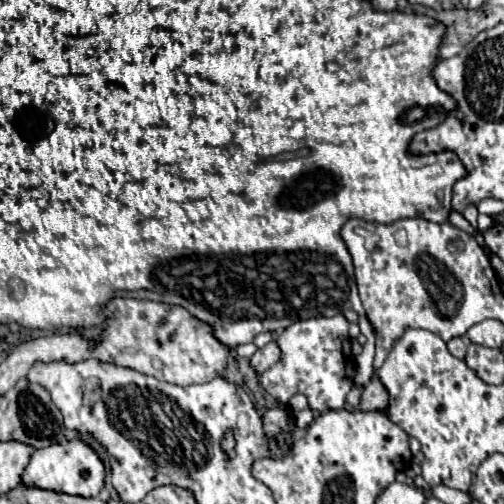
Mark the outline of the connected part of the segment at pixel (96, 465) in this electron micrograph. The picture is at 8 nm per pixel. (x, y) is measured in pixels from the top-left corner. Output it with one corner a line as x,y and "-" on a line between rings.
80,439
68,441
66,445
50,445
46,449
34,451
26,471
22,473
22,483
30,483
30,487
42,487
48,491
80,495
80,497
98,497
104,487
104,465
98,455

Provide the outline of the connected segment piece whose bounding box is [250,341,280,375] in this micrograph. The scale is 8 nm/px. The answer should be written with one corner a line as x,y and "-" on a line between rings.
272,341
272,343
268,343
268,345
262,347
262,349
258,349
258,351
252,355
250,365
252,365
252,369
260,375
260,373
264,373
268,367
272,367
278,359
280,359
280,349
278,349
278,345

